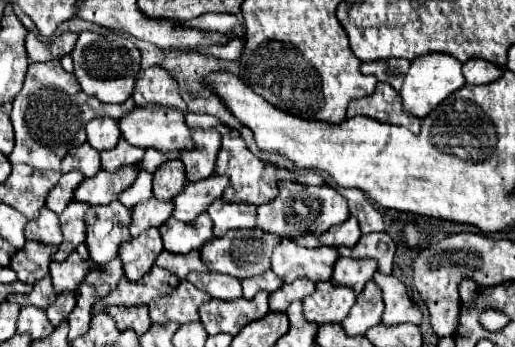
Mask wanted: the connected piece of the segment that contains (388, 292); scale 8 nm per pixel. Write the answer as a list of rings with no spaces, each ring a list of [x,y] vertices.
[[[375,272],[373,276],[375,284],[383,292],[383,302],[385,302],[385,312],[383,312],[383,324],[393,326],[393,324],[421,324],[421,310],[419,306],[411,300],[405,284],[397,276],[385,276],[381,272]]]

